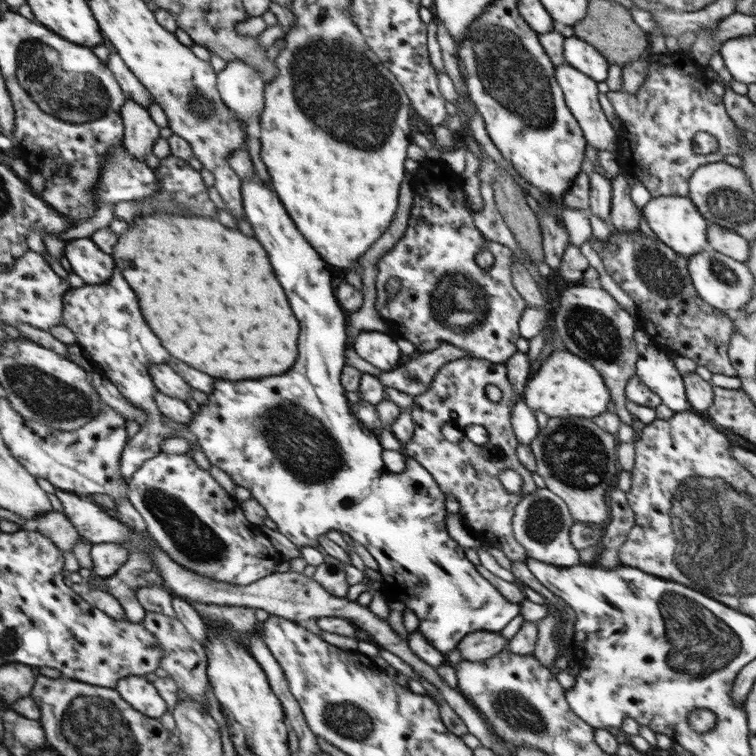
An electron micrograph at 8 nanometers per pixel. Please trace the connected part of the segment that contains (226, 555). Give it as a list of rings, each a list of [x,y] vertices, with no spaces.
[[[160,453],[150,459],[129,482],[132,502],[149,524],[151,536],[158,540],[160,547],[170,553],[182,566],[194,570],[211,579],[236,585],[250,585],[272,575],[274,568],[284,562],[282,554],[274,550],[268,538],[254,534],[256,526],[242,510],[242,504],[230,496],[222,484],[212,476],[210,470],[200,468],[190,453],[167,454]]]

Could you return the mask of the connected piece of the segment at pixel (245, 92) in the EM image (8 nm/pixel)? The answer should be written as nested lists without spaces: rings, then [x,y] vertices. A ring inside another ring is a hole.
[[[244,60],[229,62],[227,67],[219,73],[219,88],[223,99],[240,114],[240,118],[247,122],[258,118],[261,122],[262,111],[265,110],[265,79],[262,73]]]

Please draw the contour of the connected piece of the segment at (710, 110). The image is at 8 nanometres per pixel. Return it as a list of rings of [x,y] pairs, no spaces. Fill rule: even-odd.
[[[651,62],[645,69],[644,83],[638,88],[638,92],[610,90],[605,100],[614,107],[615,114],[622,122],[622,134],[628,140],[632,150],[632,160],[636,168],[642,172],[638,178],[650,192],[651,196],[689,196],[689,179],[693,172],[702,165],[710,162],[724,161],[728,154],[740,154],[742,151],[741,138],[735,121],[729,116],[728,110],[724,110],[722,98],[718,98],[704,76],[690,76],[680,70],[680,66],[672,66],[662,62]],[[698,132],[706,132],[718,140],[718,150],[706,156],[698,156],[692,151],[693,137]]]

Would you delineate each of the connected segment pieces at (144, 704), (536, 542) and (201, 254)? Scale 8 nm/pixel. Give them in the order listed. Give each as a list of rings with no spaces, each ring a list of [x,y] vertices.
[[[129,676],[122,679],[117,688],[134,708],[154,718],[164,718],[170,711],[169,704],[162,696],[155,682],[150,682],[143,676]]]
[[[538,488],[532,494],[525,494],[517,505],[514,516],[514,535],[521,546],[528,550],[528,558],[545,561],[550,565],[570,567],[582,564],[578,550],[569,540],[570,527],[574,518],[570,515],[567,505],[548,488]]]
[[[139,215],[134,220],[136,224],[132,226],[132,230],[119,238],[115,245],[114,256],[118,260],[118,266],[126,272],[126,278],[130,280],[130,284],[134,284],[134,290],[142,296],[142,310],[146,312],[146,320],[150,320],[150,324],[154,324],[154,330],[158,332],[158,336],[162,336],[166,348],[170,348],[170,352],[174,356],[178,356],[180,360],[188,362],[194,368],[202,368],[204,372],[208,372],[210,376],[216,378],[226,378],[226,380],[258,380],[262,376],[278,376],[282,372],[286,372],[294,360],[296,360],[296,340],[298,340],[298,320],[292,314],[292,308],[282,292],[280,282],[276,280],[268,254],[262,248],[262,242],[258,238],[250,238],[242,232],[232,232],[232,228],[226,228],[222,222],[214,220],[214,218],[204,218],[204,216],[144,216]]]

